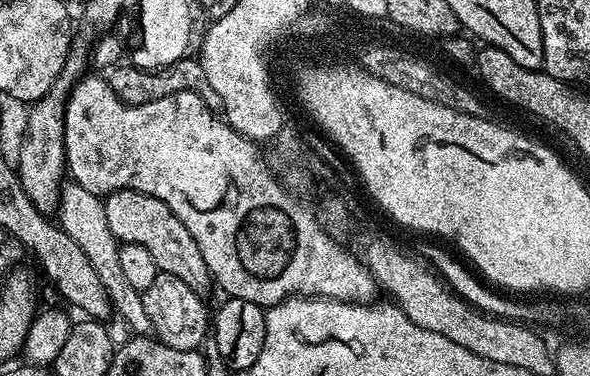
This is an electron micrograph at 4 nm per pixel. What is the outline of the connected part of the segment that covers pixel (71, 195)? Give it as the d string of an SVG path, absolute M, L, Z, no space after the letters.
M73 183L62 186L62 194L56 210L57 224L71 239L76 239L80 251L88 255L88 263L92 263L96 275L100 275L100 283L104 283L104 291L108 291L110 303L115 314L122 316L122 321L134 335L146 335L151 332L148 311L144 311L142 291L128 283L127 276L120 267L120 242L112 235L112 227L108 227L108 219L104 215L103 198L92 195L92 191L84 191L84 187Z

